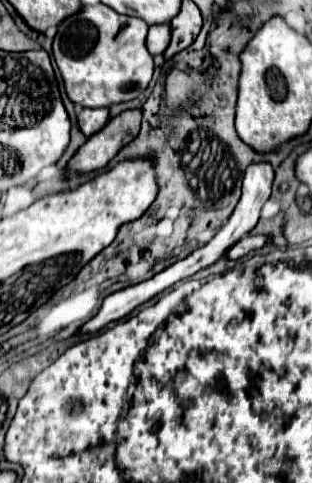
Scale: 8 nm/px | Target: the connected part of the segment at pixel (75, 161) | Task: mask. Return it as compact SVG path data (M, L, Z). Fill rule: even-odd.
M142 109L124 111L118 117L110 119L98 133L94 133L70 159L68 169L78 173L90 173L102 169L126 143L130 143L142 121Z

